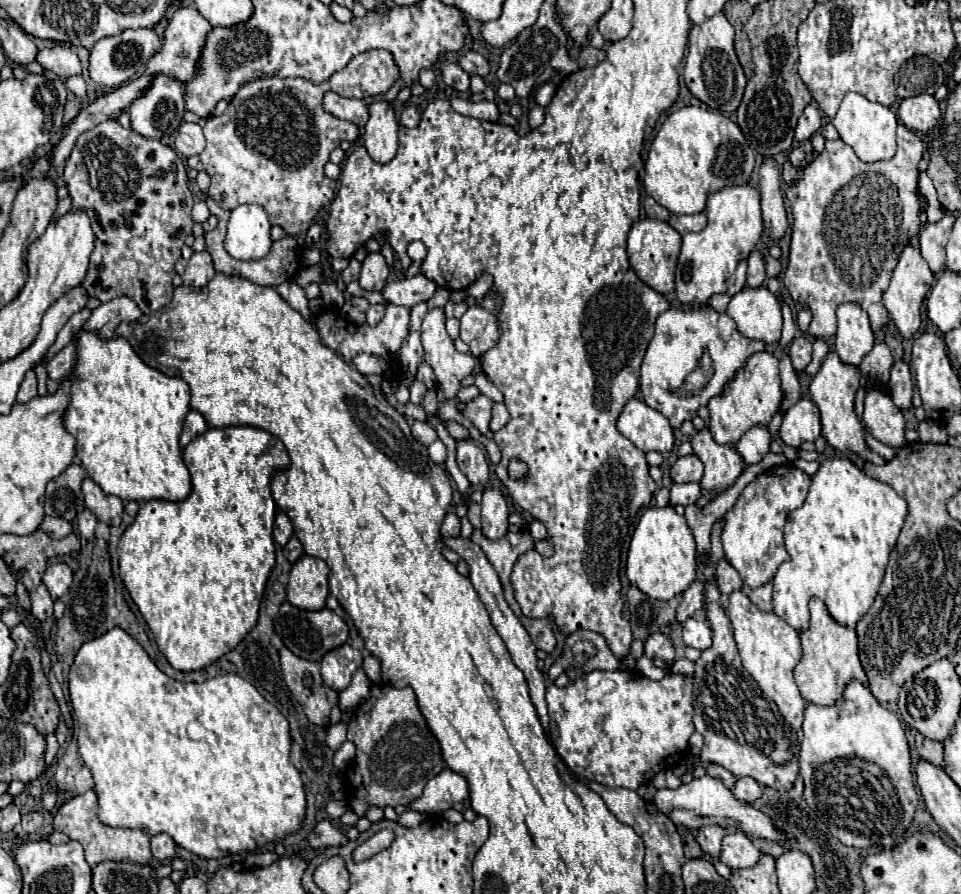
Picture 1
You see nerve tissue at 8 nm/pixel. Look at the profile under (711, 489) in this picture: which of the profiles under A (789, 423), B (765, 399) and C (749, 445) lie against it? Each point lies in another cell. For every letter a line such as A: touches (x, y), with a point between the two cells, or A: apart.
A: apart
B: touches (715, 440)
C: touches (740, 455)

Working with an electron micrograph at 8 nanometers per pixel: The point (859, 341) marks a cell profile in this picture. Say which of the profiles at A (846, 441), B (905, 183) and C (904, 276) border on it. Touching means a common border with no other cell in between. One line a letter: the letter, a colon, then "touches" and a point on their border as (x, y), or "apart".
A: touches (842, 360)
B: touches (860, 306)
C: apart

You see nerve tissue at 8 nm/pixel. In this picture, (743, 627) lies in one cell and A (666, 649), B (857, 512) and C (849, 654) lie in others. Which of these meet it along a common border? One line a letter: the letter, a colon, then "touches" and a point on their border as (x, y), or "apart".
A: apart
B: touches (785, 622)
C: touches (794, 669)

